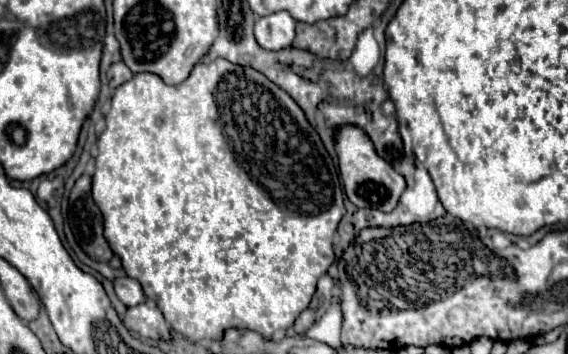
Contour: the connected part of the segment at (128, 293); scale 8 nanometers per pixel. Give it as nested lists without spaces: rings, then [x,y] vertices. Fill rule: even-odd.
[[[116,277],[114,279],[114,291],[116,291],[118,299],[126,307],[132,307],[132,305],[138,305],[138,303],[146,301],[140,283],[134,281],[134,279],[130,279],[130,277]]]

